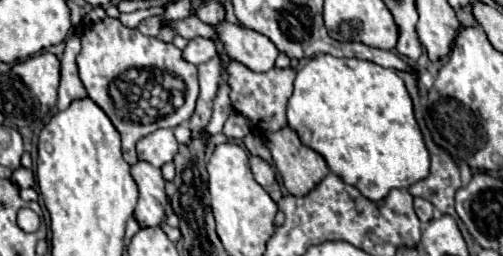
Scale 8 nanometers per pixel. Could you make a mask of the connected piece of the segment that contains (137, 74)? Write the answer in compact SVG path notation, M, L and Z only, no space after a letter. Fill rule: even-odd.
M104 18L92 26L88 26L82 36L82 50L76 56L80 80L88 92L88 96L106 112L112 120L114 128L122 136L122 154L128 164L136 164L136 142L160 128L176 128L182 122L188 122L194 114L196 98L198 98L198 78L196 66L186 64L182 60L182 52L174 44L166 44L158 38L150 38L140 34L140 30L126 28L116 18Z

